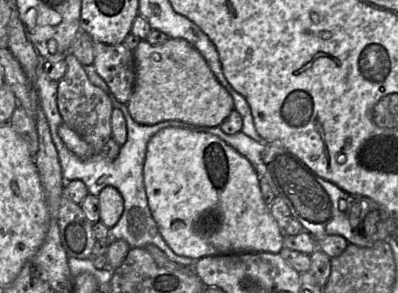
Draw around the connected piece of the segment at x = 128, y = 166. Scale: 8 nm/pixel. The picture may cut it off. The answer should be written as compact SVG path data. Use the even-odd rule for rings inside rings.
M86 65L84 66L84 70L90 82L102 89L109 96L113 108L119 109L122 112L127 126L127 140L125 144L120 147L118 157L113 161L107 160L102 157L101 163L104 163L104 165L107 166L107 173L103 172L103 177L99 178L96 181L97 190L102 189L103 187L105 188L106 185L112 186L120 192L124 201L123 213L116 225L112 228L109 228L108 236L105 241L110 246L117 240L125 240L129 244L130 248L145 248L147 245L153 244L160 250L162 250L165 255L173 262L193 268L195 261L189 257L179 256L174 253L160 234L158 226L154 218L152 217L148 206L148 200L143 180L143 167L145 162L147 144L151 137L155 135L159 130L166 127L172 127L171 120L163 121L154 125L138 124L131 118L127 106L119 102L115 98L108 85L96 72L94 65Z

